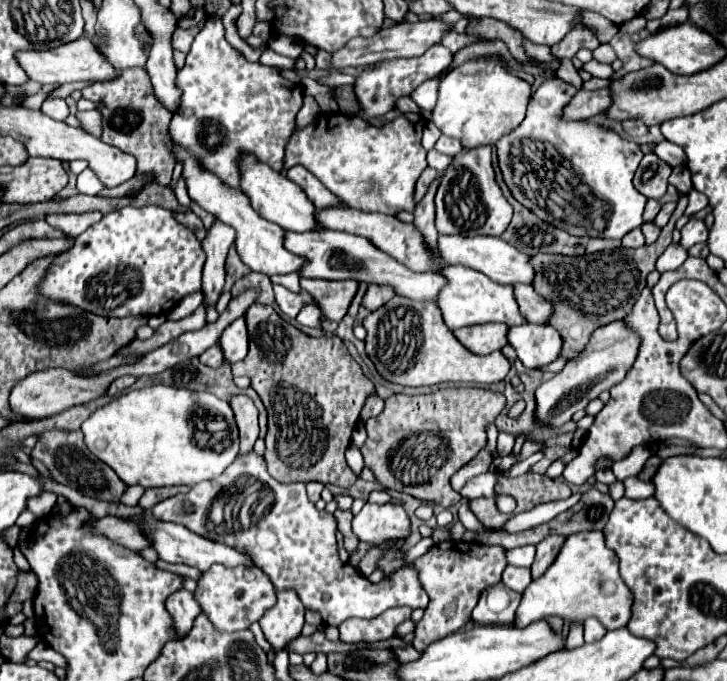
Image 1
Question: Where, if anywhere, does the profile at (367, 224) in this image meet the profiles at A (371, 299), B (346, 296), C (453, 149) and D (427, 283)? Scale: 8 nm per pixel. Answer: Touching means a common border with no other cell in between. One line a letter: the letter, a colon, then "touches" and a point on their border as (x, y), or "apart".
A: apart
B: apart
C: apart
D: touches (378, 248)

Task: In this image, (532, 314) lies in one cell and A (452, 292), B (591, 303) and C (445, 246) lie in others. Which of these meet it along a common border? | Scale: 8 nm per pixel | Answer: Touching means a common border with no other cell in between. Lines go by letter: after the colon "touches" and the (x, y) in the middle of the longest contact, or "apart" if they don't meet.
A: touches (518, 305)
B: touches (545, 300)
C: touches (522, 283)

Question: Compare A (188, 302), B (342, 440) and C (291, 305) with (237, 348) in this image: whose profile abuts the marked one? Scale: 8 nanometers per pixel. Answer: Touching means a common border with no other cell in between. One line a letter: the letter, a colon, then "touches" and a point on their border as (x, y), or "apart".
A: apart
B: touches (248, 341)
C: apart

